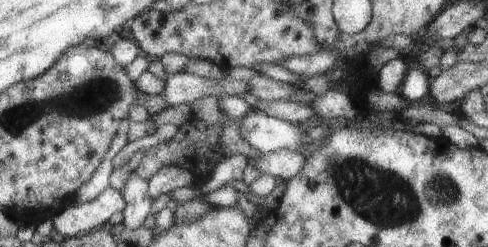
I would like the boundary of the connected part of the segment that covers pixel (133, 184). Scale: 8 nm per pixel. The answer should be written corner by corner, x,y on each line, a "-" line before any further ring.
131,173
126,180
125,186
120,190
127,206
124,214
124,228
136,229
143,225
149,214
154,198
147,191
148,180
137,173

